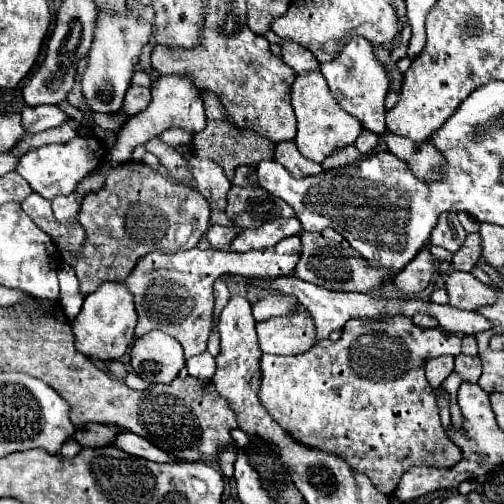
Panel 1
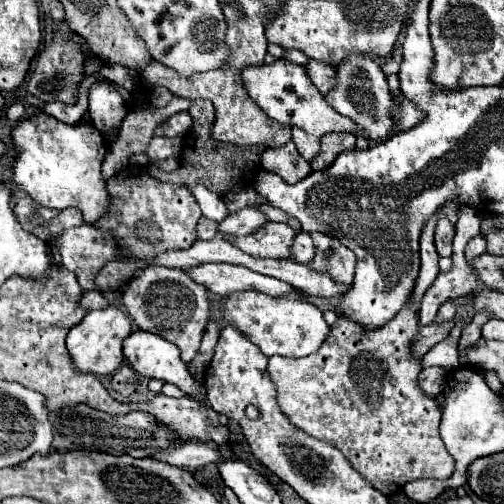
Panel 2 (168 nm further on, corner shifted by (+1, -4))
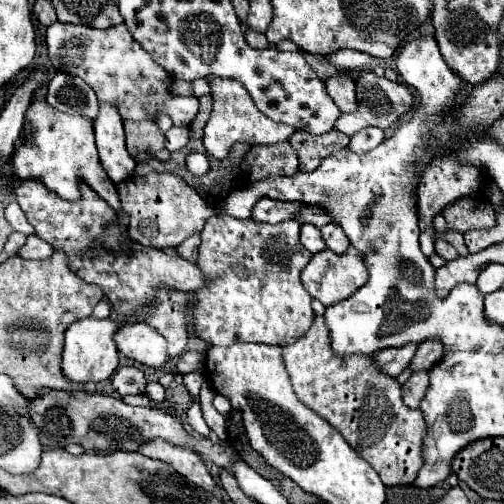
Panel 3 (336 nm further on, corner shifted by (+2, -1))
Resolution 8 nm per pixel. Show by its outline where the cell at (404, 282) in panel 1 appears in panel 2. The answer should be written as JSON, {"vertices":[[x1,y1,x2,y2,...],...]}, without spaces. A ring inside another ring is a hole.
{"vertices":[[448,204,432,220,426,222,422,236,420,236,420,274,416,278,414,290,406,306,396,314,394,320,386,322,376,330,366,330,356,322,340,316,338,322,330,328,328,338,320,346,318,352,304,356,304,358,284,358,284,356,270,356,268,358,268,374,278,392,280,410,290,418,294,426,302,432,330,442,336,446,352,466,382,494,392,494,400,490,406,482,418,478,438,478,446,480,454,472,454,458,448,454,440,434,440,406,434,398,422,394,418,386,418,374,422,372,422,358,416,358,412,348,418,336,418,306,422,302,424,292,428,286,434,284,438,276,438,252,434,248,434,224,441,217,448,217,453,224,458,220,458,206]]}

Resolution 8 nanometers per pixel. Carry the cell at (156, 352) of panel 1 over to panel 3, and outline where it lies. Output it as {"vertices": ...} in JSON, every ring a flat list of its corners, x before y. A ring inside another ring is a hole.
{"vertices":[[127,323,113,335,117,349,143,365,163,367,169,361,167,341,147,323]]}

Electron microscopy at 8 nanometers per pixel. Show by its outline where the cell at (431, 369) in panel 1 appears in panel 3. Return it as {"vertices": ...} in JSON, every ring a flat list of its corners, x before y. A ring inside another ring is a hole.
{"vertices":[[427,371,413,373,409,377,409,381,403,385,403,403,409,409,417,409,425,391,427,391,427,387,429,387,429,373]]}

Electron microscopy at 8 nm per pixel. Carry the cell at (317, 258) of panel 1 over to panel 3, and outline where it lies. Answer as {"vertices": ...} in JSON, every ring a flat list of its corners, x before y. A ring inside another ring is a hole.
{"vertices":[[327,223,325,227,321,227,321,233,323,233,323,239,325,239,325,243,331,251,335,251,335,253,345,253,347,251,347,235,341,229,341,225]]}

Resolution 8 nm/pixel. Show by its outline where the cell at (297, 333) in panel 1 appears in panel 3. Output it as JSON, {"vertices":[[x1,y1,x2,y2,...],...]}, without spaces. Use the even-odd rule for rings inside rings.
{"vertices":[[215,213,203,229,197,265,201,267,207,283,203,289,197,289,191,299,191,315,193,315,193,329,199,339,207,345,233,345,239,341,249,343,265,343,265,345,279,345,285,347,301,339,313,319,315,313,311,309,311,295,301,285,301,271,313,257,299,241,301,223,297,219,287,219,275,225,269,223,253,223,253,219,237,219,229,217,227,213]]}

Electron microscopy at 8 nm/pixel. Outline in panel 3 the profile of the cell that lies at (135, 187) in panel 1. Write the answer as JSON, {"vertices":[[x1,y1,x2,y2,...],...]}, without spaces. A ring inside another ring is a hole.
{"vertices":[[149,173,145,177,129,177,117,185,123,211,129,213,129,235,141,245,169,249,179,247,187,237,199,235,215,209,207,205,179,175]]}

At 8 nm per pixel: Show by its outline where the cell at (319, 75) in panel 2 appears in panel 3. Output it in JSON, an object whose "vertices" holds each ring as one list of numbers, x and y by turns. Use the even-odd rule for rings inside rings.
{"vertices":[[331,77,325,81,327,93,331,95,331,99,335,101,335,105,343,111,343,113,353,113,357,111,357,97,355,97,355,81,351,77]]}

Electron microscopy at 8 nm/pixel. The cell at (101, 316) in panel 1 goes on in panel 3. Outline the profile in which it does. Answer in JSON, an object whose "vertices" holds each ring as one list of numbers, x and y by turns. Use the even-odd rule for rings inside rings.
{"vertices":[[87,317,73,323,65,331,65,349,63,349,63,359,61,359,63,375,75,383,91,383,91,381,101,383,109,379,119,365,119,351,113,341,115,331,117,331,117,325,111,319]]}

